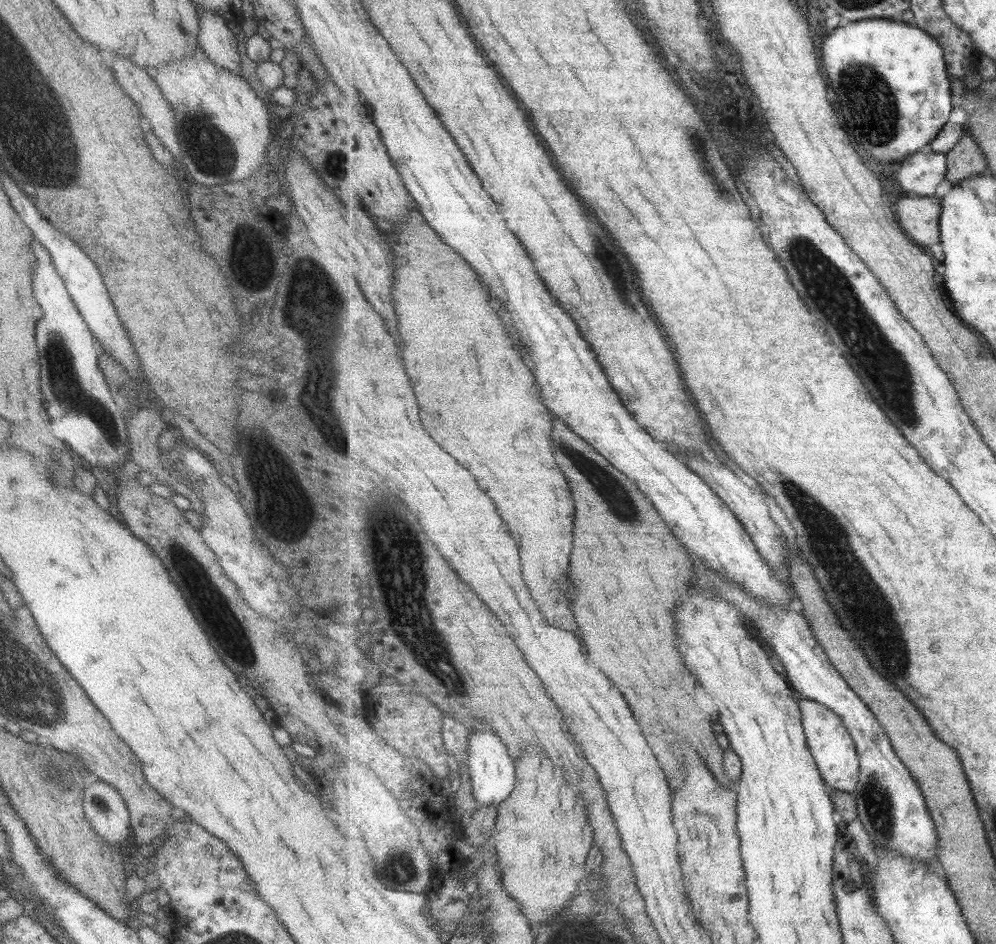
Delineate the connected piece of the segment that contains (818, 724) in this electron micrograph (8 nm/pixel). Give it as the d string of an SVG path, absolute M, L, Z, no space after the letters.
M814 700L800 701L802 721L807 735L809 750L816 758L820 773L831 790L841 790L854 794L860 781L860 758L856 749L856 742L845 728L843 721L824 704Z

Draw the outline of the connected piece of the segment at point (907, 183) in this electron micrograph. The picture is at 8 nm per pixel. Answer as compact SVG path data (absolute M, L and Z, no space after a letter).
M930 148L911 155L900 165L897 175L900 186L904 189L904 192L916 193L919 197L935 196L937 186L939 186L948 176L947 155L935 152Z

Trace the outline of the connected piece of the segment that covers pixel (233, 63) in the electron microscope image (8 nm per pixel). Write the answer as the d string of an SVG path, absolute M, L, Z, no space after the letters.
M200 9L198 13L198 50L215 66L224 68L231 74L241 75L241 58L235 35L219 15Z

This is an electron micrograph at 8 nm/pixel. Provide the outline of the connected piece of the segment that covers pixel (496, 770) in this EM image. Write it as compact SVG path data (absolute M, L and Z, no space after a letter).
M478 724L474 728L474 732L471 732L468 751L470 754L468 766L472 780L473 797L479 807L493 806L498 808L512 796L516 789L516 761L511 758L505 743L488 724Z

